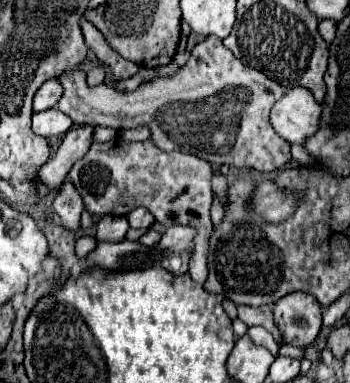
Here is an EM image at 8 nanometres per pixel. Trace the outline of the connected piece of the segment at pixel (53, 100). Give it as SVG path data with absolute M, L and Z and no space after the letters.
M58 79L46 81L46 83L36 91L34 111L46 111L46 109L56 107L56 103L58 103L60 97L62 97L62 91L64 91L64 89L60 87L60 81L58 81Z

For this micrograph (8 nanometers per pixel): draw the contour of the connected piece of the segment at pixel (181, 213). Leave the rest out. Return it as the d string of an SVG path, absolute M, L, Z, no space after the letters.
M114 137L108 143L92 143L90 151L72 165L68 173L70 183L78 189L86 209L96 215L120 215L126 217L136 207L146 207L160 225L190 225L200 229L196 233L194 249L188 263L188 273L196 283L204 283L208 277L206 249L208 235L212 233L210 203L212 203L212 167L204 159L188 153L160 151L152 141L132 143L122 137Z

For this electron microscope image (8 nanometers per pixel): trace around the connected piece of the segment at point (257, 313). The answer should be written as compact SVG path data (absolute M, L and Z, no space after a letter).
M238 307L238 317L250 327L260 325L268 329L274 335L274 339L280 343L280 331L272 319L272 307Z

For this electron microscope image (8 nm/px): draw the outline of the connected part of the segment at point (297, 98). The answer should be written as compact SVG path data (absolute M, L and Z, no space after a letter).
M304 87L290 89L270 113L272 127L280 137L290 143L304 143L320 125L322 105L314 101L314 95Z

